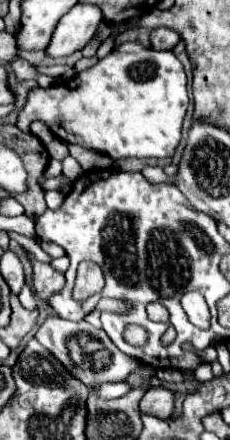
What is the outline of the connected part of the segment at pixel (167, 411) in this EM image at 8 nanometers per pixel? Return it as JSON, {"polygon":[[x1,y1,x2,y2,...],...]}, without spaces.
{"polygon":[[162,386,148,390,140,402,142,412,154,414,158,418,170,418,172,408,174,408,174,394]]}

